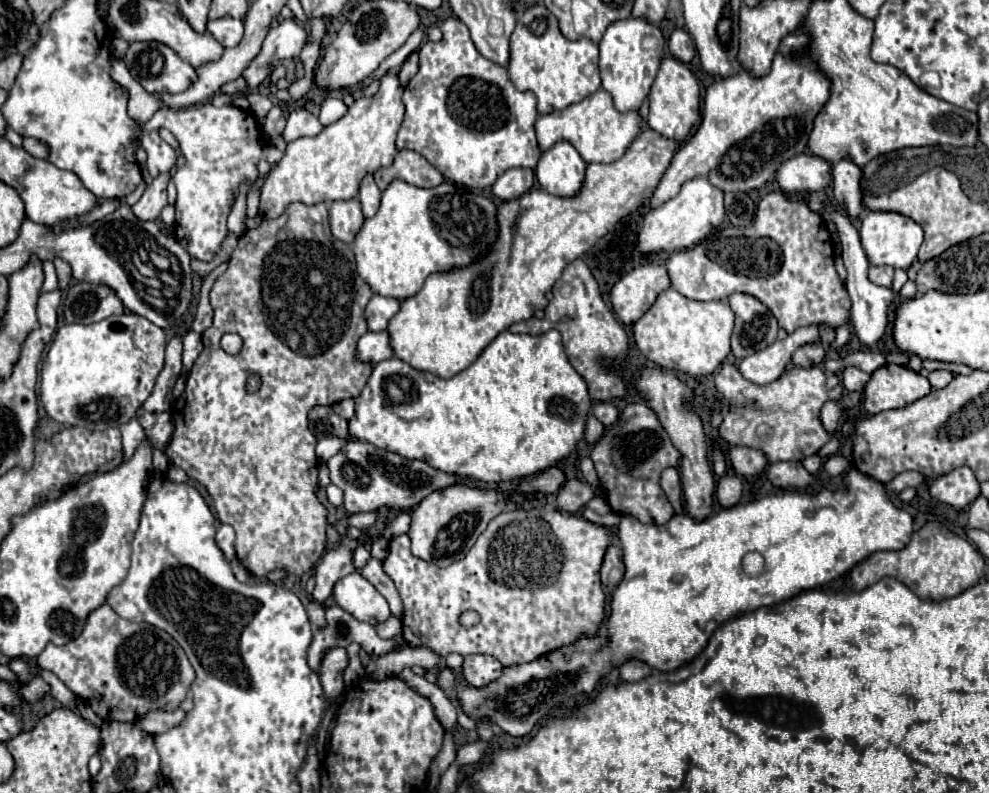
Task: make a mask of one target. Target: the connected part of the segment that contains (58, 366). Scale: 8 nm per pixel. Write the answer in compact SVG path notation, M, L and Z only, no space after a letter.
M123 312L121 316L111 316L95 324L63 324L43 360L39 398L47 416L59 424L83 426L87 430L107 430L111 426L119 428L127 420L135 418L137 410L143 406L147 396L155 386L155 378L163 368L165 360L165 332L151 324L147 318L133 312Z

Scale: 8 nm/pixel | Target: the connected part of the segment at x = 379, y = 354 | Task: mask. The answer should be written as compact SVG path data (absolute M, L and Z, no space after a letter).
M387 330L367 332L357 344L357 358L363 360L363 362L371 362L371 364L393 358L393 350L391 350L391 344L389 344Z

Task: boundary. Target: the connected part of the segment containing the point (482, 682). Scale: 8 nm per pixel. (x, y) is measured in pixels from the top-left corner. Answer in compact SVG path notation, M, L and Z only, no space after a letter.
M471 654L463 660L463 678L467 686L487 686L495 678L499 678L499 674L503 674L503 666L493 656Z

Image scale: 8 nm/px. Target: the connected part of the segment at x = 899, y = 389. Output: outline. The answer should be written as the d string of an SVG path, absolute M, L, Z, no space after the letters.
M885 364L871 374L863 390L863 408L869 414L879 414L883 410L909 406L929 392L931 384L925 376L907 366Z

